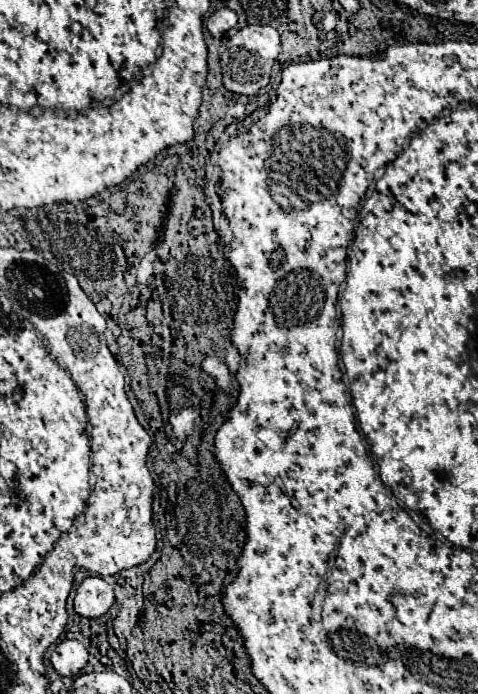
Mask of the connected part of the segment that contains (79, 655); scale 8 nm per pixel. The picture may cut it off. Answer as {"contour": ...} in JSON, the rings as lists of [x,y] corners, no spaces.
{"contour":[[[62,640],[52,652],[50,662],[60,676],[78,676],[88,662],[88,650],[78,640]]]}

